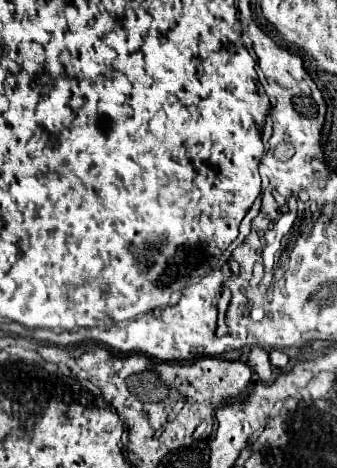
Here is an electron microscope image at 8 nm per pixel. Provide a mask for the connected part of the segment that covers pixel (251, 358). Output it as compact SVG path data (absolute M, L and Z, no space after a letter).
M252 347L250 355L248 355L248 365L258 373L258 377L262 381L270 379L272 367L270 367L270 359L268 359L268 351L264 351L260 347Z

